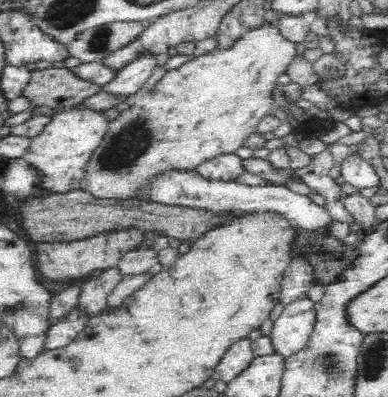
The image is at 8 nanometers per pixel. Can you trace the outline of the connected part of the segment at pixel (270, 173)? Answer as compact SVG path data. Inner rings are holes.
M246 158L243 168L257 174L262 180L274 186L284 186L302 196L320 196L318 190L312 188L296 169L291 167L276 167L270 160L262 158Z

